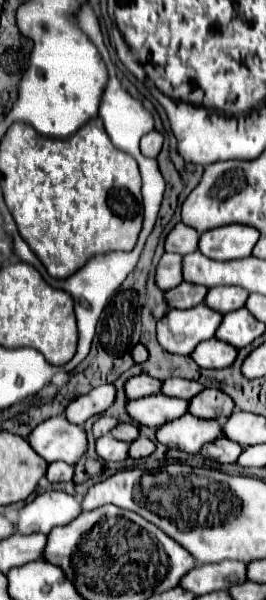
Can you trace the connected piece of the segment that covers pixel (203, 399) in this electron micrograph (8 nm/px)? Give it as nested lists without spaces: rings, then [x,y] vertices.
[[[204,389],[188,403],[188,413],[202,419],[226,419],[232,409],[232,399],[218,389]]]

